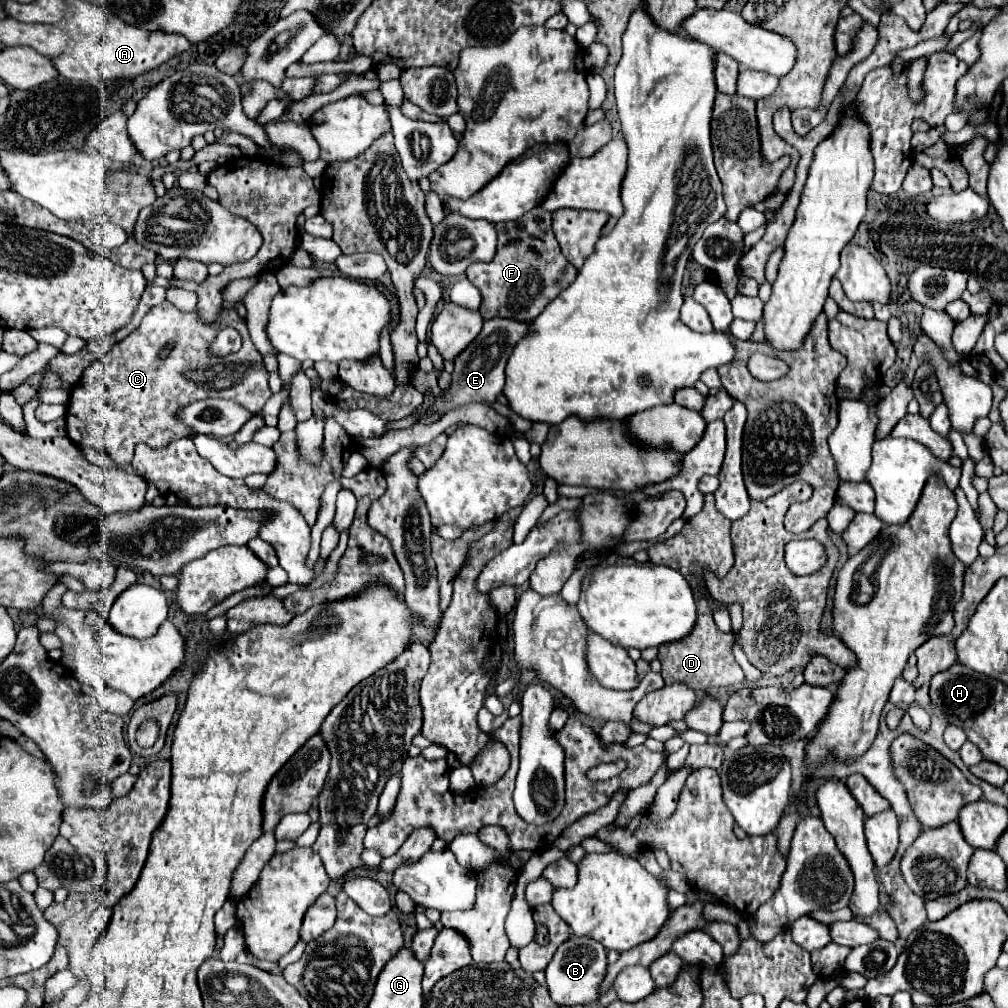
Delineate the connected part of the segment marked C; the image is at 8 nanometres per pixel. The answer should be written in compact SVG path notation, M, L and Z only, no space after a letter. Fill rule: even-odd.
M163 302L155 308L149 310L149 314L143 318L141 326L129 334L125 340L115 342L105 356L95 360L89 368L83 370L83 376L79 384L71 390L65 422L67 422L67 436L77 444L77 446L91 446L95 450L105 450L117 464L127 466L129 460L133 458L133 448L143 442L151 448L161 448L163 444L169 444L171 440L177 438L191 438L193 432L191 428L183 426L181 420L177 420L177 410L195 402L195 400L207 400L207 398L227 398L233 400L253 414L261 414L265 402L273 396L269 388L269 372L263 366L263 356L259 350L253 346L245 322L239 318L235 310L225 308L223 316L211 324L207 324L197 312L181 312L177 310L171 302ZM225 326L235 326L239 328L239 334L243 336L243 346L237 354L227 354L227 356L213 356L208 349L214 340L219 328ZM165 344L173 344L171 350L163 360L161 350Z

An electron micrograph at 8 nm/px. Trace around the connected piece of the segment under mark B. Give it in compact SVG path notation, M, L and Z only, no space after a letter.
M571 936L567 942L563 942L557 948L545 974L547 974L549 994L557 1004L563 1006L595 1004L599 1007L599 982L603 982L603 976L607 974L605 948L591 938Z

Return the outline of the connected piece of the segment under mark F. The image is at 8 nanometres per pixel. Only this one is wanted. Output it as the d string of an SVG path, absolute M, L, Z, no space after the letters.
M533 208L519 220L495 224L499 244L491 262L475 262L467 268L467 278L481 290L483 320L493 316L513 318L519 322L531 322L543 308L567 288L575 276L575 266L561 254L561 248L551 230L551 212L545 208Z

